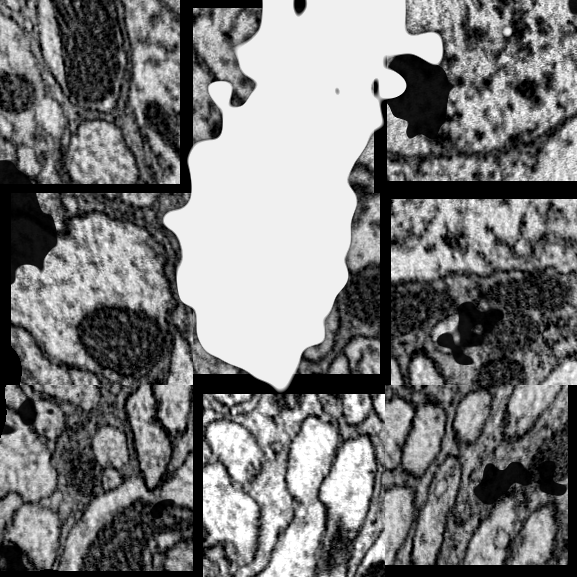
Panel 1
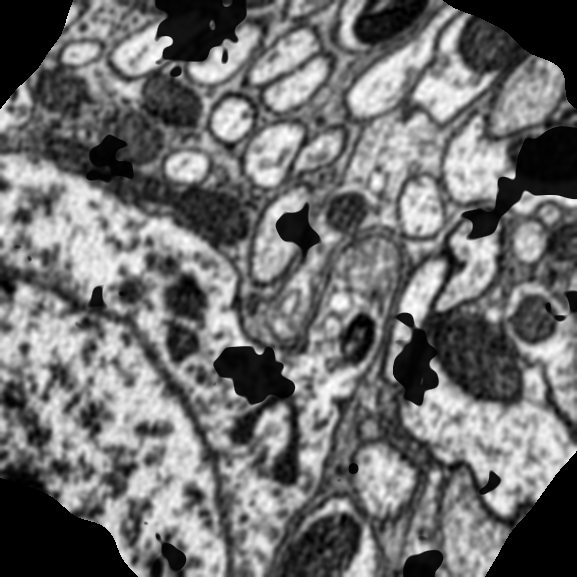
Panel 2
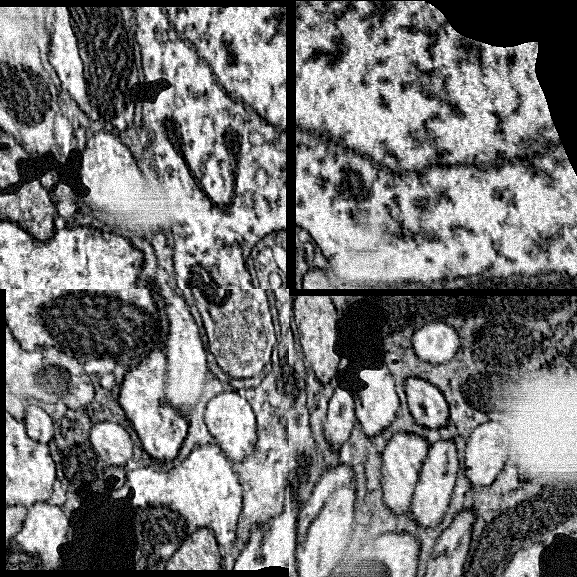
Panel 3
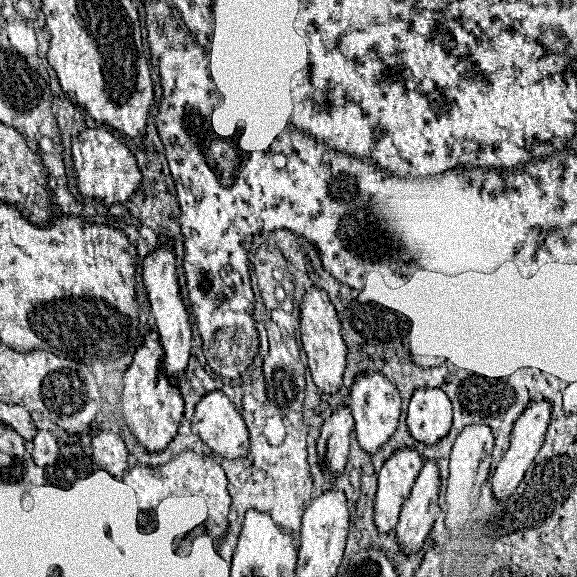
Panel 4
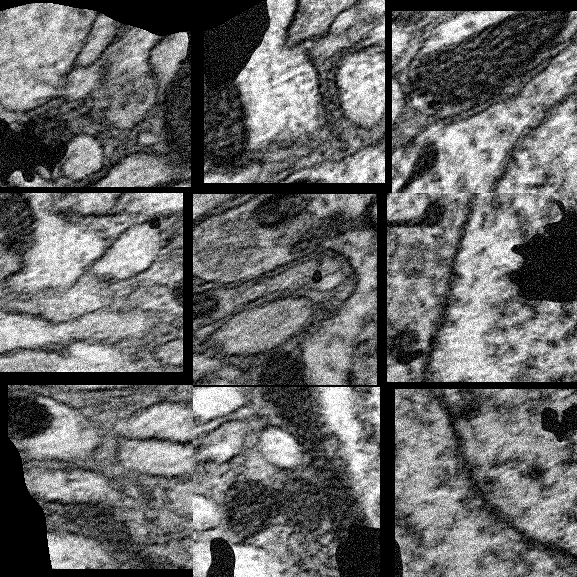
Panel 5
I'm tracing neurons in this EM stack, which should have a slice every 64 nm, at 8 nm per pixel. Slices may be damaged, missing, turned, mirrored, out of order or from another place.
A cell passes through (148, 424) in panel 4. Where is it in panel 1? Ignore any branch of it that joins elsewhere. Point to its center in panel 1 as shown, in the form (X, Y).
(154, 449)

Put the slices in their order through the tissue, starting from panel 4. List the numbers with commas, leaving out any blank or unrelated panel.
4, 2, 3, 5, 1

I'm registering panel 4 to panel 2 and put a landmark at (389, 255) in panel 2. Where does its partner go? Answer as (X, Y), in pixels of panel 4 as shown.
(222, 369)

